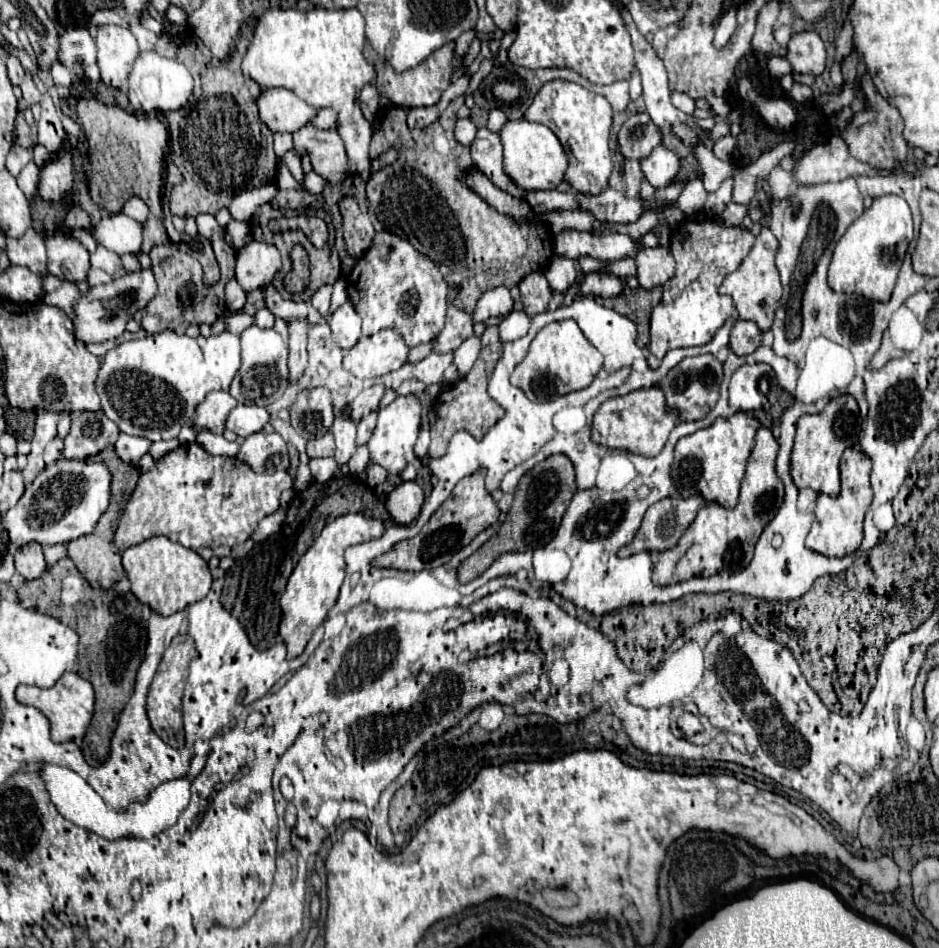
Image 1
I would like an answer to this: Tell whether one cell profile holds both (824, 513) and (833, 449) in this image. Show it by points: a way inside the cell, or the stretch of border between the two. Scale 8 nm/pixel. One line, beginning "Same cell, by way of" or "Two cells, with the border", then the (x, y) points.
Two cells, with the border (819, 494), (827, 494), (830, 496), (839, 495), (841, 490), (840, 460), (843, 456), (843, 453), (851, 446)

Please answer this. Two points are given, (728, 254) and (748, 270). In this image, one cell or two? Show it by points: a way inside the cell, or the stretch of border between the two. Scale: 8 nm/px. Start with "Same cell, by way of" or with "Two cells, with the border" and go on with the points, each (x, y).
Two cells, with the border (721, 284), (729, 273), (733, 273), (741, 265), (756, 241)

